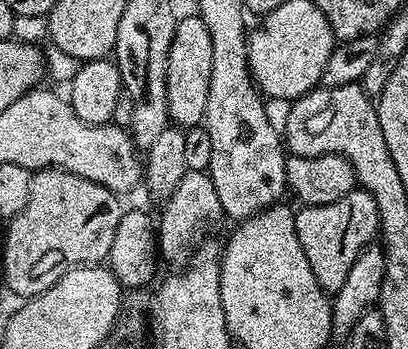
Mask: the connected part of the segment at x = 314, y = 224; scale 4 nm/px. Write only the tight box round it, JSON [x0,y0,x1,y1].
[295,188,379,296]

